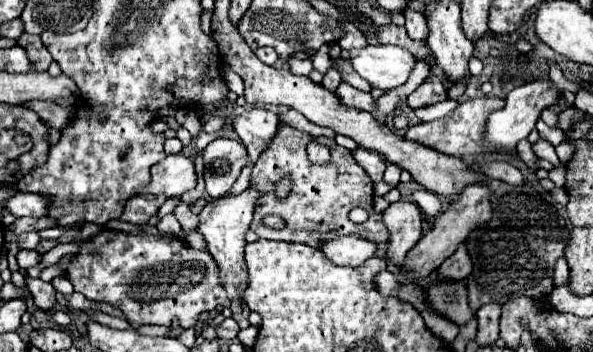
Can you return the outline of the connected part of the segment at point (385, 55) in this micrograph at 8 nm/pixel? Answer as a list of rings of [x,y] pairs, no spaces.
[[[367,45],[365,49],[351,49],[353,69],[381,91],[391,91],[403,85],[415,63],[415,57],[397,45]]]

